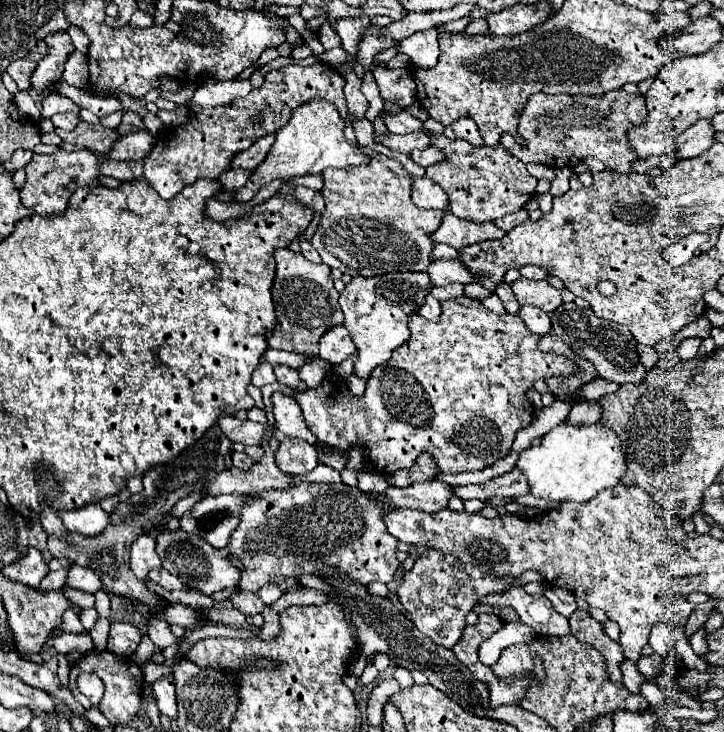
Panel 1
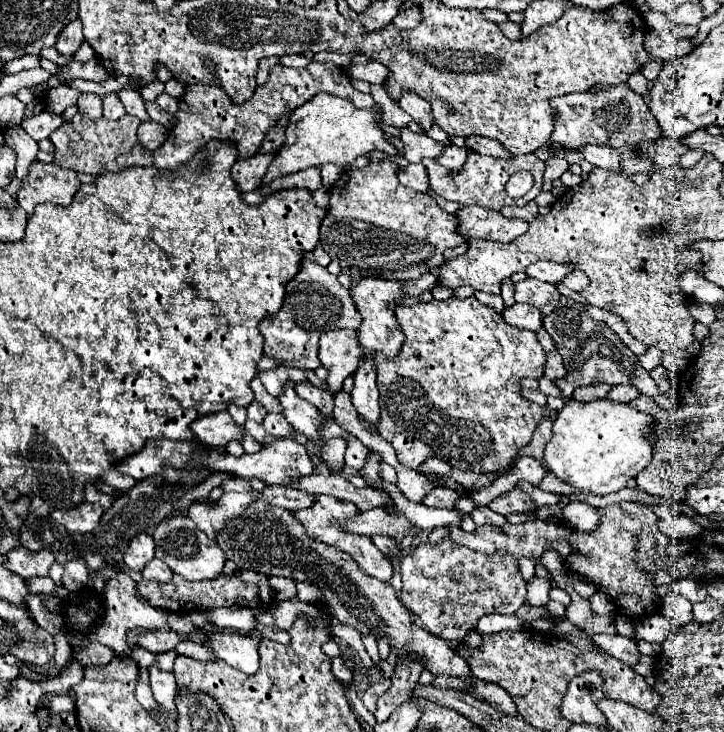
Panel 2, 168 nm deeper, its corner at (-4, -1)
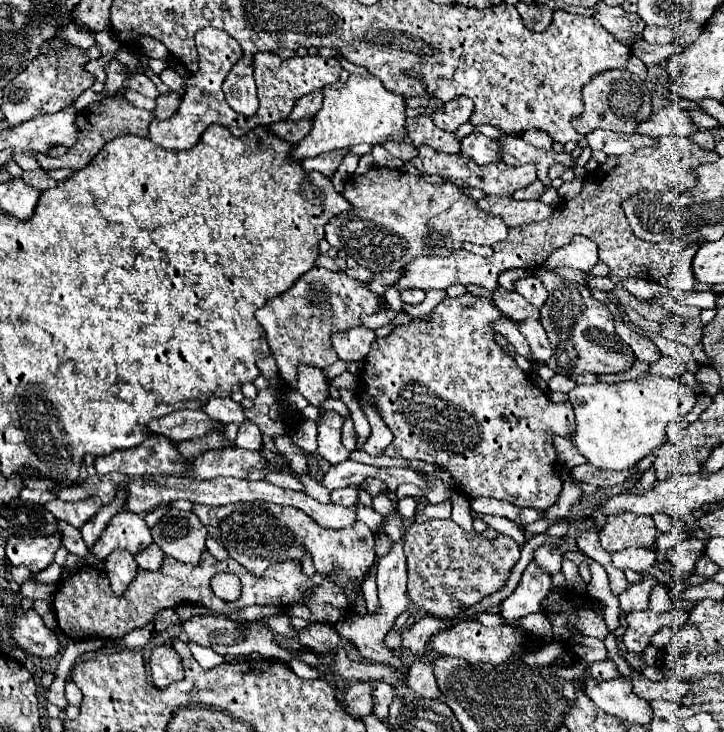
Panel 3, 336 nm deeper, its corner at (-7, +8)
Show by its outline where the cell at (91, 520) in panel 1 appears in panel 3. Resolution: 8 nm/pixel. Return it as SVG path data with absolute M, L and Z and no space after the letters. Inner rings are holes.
M92 496L92 498L80 500L80 502L52 500L52 502L46 502L44 508L48 512L52 512L58 520L64 520L74 528L82 528L82 524L86 524L102 508L102 504L100 504L100 498Z

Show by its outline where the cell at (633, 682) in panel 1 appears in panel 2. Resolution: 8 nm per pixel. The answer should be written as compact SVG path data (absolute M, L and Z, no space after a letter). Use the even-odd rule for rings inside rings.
M597 635L593 637L593 641L605 649L611 657L635 667L641 659L641 653L637 649L637 645L629 639L629 637L621 637L621 635Z

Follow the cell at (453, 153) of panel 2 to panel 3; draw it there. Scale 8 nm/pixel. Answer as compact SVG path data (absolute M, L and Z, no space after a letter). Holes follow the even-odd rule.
M470 134L462 140L462 154L472 158L476 164L490 164L502 160L500 142L486 138L484 134Z

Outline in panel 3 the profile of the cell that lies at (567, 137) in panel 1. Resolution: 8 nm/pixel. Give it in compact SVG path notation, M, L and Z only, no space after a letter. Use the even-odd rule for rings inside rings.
M606 70L592 76L592 80L584 86L582 94L584 94L584 112L580 118L574 120L574 128L582 136L590 134L596 128L632 134L636 132L636 124L640 124L640 120L646 120L652 114L648 88L636 74L628 70Z

